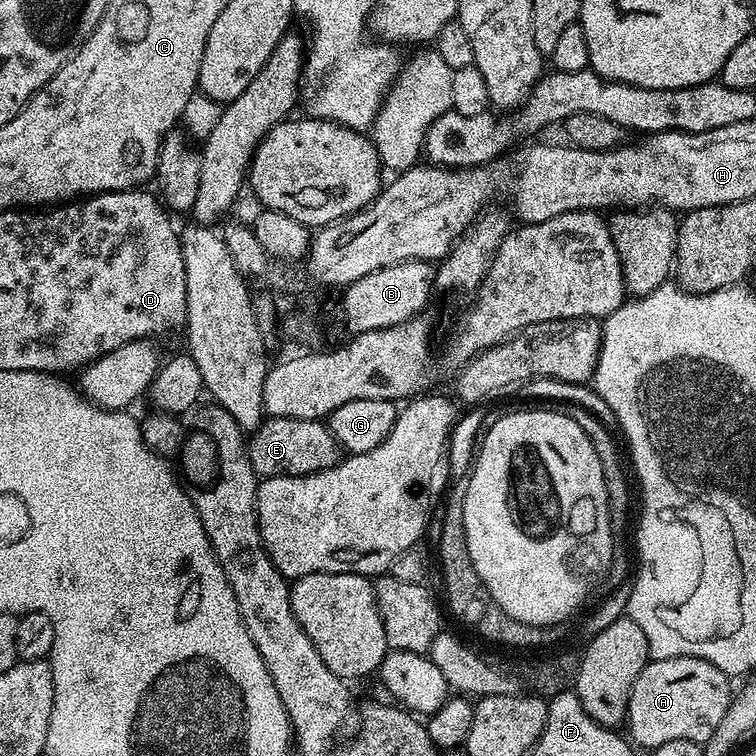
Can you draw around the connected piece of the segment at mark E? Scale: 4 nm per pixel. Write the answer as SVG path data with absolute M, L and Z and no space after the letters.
M273 416L251 433L246 444L250 466L257 477L302 476L305 472L320 472L341 459L342 449L332 433L319 420L278 418Z

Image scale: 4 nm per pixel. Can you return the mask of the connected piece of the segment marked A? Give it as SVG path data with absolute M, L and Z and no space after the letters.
M679 656L661 660L649 659L630 690L626 729L628 728L627 735L631 743L640 750L657 748L666 742L674 742L674 738L686 738L690 742L703 745L705 740L712 737L714 730L718 730L718 722L722 722L722 714L726 714L732 702L733 693L728 692L728 684L730 677L722 670L718 670L718 666L702 658Z

